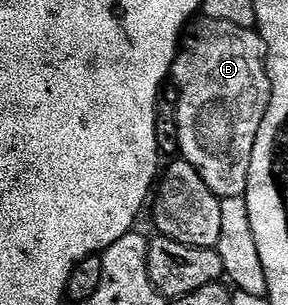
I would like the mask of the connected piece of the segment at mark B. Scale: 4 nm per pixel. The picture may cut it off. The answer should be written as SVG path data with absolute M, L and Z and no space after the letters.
M202 17L187 28L174 56L172 85L178 106L178 148L181 156L208 183L216 196L241 197L248 187L248 167L252 163L252 147L270 102L270 76L266 70L266 42L254 29L236 27L236 23L220 23Z

